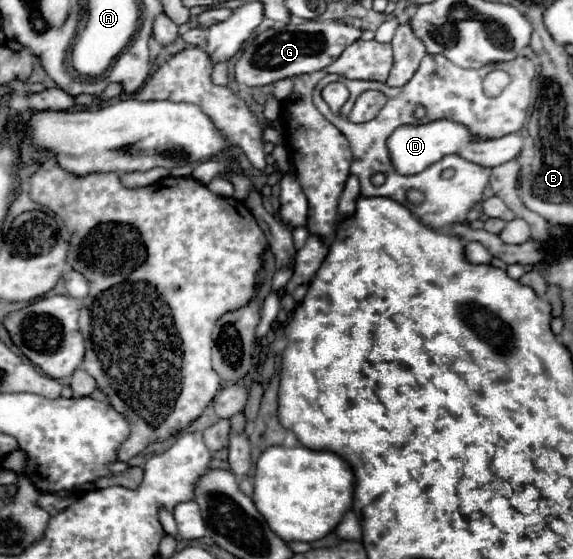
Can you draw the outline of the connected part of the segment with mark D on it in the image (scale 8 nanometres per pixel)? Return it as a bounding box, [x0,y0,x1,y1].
[388,120,524,174]

